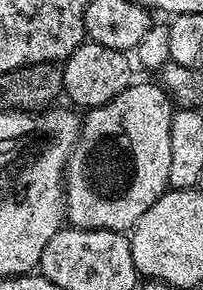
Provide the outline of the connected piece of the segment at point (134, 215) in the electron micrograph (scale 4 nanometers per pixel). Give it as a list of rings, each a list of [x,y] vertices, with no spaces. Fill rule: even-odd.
[[[135,81],[127,90],[120,92],[120,96],[108,100],[108,104],[95,106],[85,111],[86,118],[84,114],[80,122],[78,143],[74,145],[74,150],[70,153],[70,158],[66,162],[66,173],[64,175],[64,218],[71,227],[79,230],[129,232],[134,229],[134,226],[140,220],[140,216],[144,216],[144,212],[148,212],[148,208],[152,208],[152,204],[156,204],[156,200],[160,200],[160,196],[165,194],[170,186],[168,167],[172,164],[172,116],[175,109],[174,102],[171,101],[169,95],[160,85],[153,81],[152,83]]]

